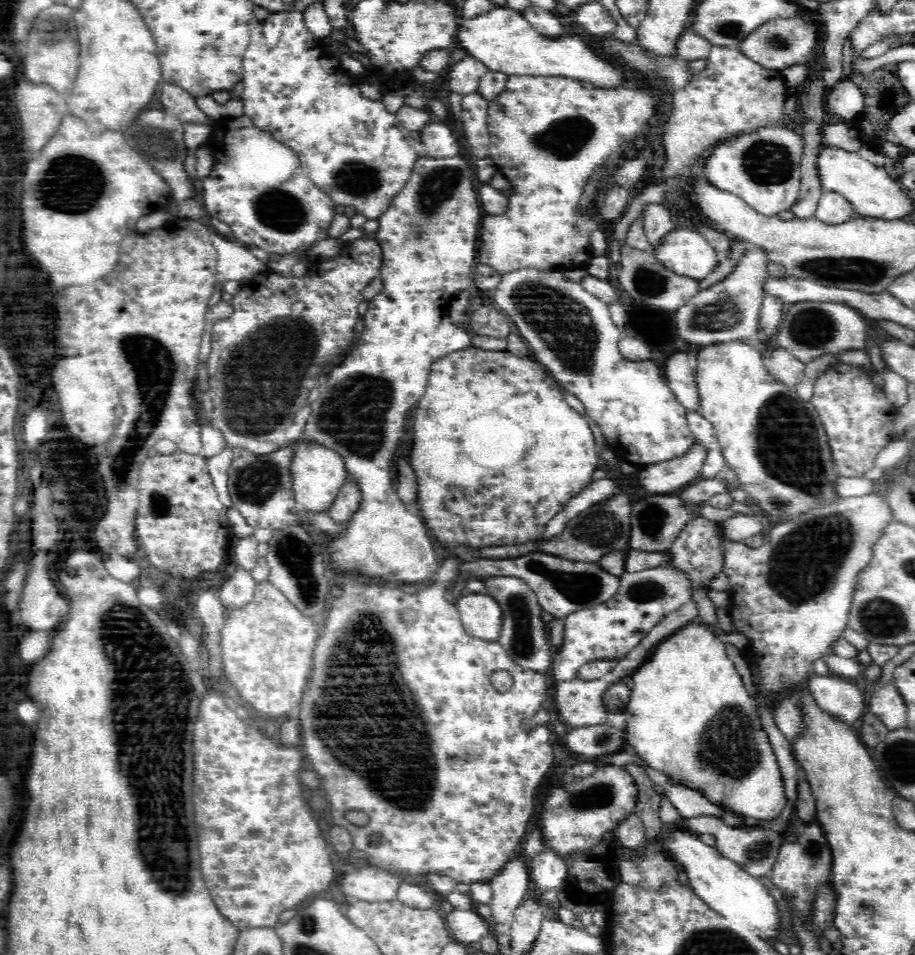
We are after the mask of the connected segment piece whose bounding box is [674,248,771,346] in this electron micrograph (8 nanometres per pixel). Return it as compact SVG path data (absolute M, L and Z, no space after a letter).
M748 249L724 280L698 292L688 304L675 311L674 324L680 336L702 346L756 340L762 330L762 304L767 295L766 284L771 278L768 274L768 263L761 250Z

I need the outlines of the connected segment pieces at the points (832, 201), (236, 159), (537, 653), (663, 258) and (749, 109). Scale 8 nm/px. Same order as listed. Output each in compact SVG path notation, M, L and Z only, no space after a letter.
M823 190L815 210L816 218L828 224L839 224L854 218L854 214L857 214L854 205L844 195Z
M249 116L227 118L217 121L211 130L208 146L215 160L214 170L202 181L202 200L211 217L230 226L245 247L258 248L273 258L308 251L316 242L328 240L336 218L337 202L322 192L318 185L306 176L298 166L298 156L285 144L270 138L252 122Z
M488 576L488 580L484 584L486 585L486 595L497 602L502 613L501 629L495 641L502 647L507 658L524 670L549 673L554 650L545 634L542 622L544 609L537 601L537 596L523 580L516 577Z
M674 230L652 255L678 276L696 281L706 280L721 261L708 238L695 230Z
M712 47L710 64L696 74L696 79L682 89L673 90L673 108L664 126L663 144L666 151L664 176L684 174L680 194L691 177L692 162L720 138L747 133L759 126L781 122L782 106L788 96L787 85L781 72L766 70L747 60L737 48Z

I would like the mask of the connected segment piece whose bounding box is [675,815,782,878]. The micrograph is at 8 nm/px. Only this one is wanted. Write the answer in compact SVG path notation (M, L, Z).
M702 815L694 818L680 818L675 824L677 830L681 830L684 834L698 837L702 834L714 834L717 840L717 843L713 846L715 852L722 858L737 864L746 874L756 878L770 875L774 864L776 864L779 846L782 845L781 833L754 828L749 828L747 832L744 831L746 827L730 827L725 825L722 819L715 816Z

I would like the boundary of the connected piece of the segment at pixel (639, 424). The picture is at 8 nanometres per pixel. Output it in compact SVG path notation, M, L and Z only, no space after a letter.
M525 266L503 273L498 286L492 290L490 294L494 296L494 298L490 298L490 302L494 302L494 308L498 311L502 310L502 312L510 314L512 320L514 320L514 324L516 324L518 330L520 330L520 336L524 337L528 345L532 346L534 360L538 361L542 366L546 366L548 372L550 372L550 376L552 376L554 382L556 382L562 390L568 392L568 394L572 394L574 398L578 398L578 400L584 404L586 415L588 415L588 418L592 418L592 422L600 428L606 438L607 445L610 445L611 449L616 451L614 452L616 458L636 464L639 468L642 468L648 465L657 465L660 462L670 461L676 456L682 456L682 454L690 448L690 445L694 444L694 434L690 431L688 422L685 419L685 412L687 409L685 409L678 402L674 394L672 394L667 382L660 376L660 369L658 369L652 361L630 362L619 353L618 345L621 339L620 331L610 319L608 305L604 304L601 300L598 300L596 296L584 289L581 283L570 281L570 279L564 276L562 270Z

